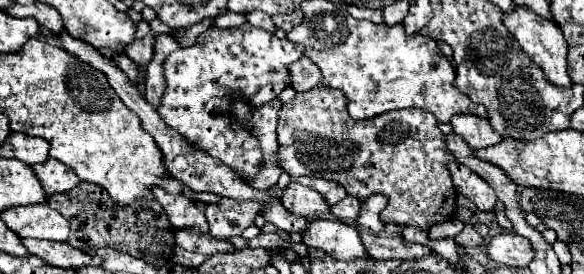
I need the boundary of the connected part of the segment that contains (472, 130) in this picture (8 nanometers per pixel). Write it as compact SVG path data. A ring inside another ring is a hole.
M455 115L451 117L449 123L453 131L461 135L473 149L485 147L485 131L493 131L487 119L481 119L475 115Z

